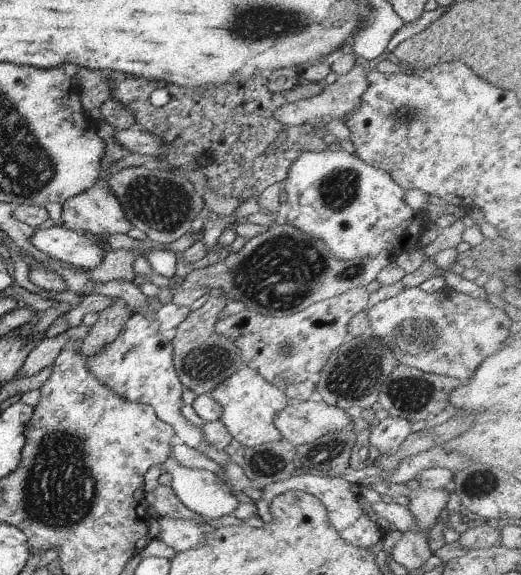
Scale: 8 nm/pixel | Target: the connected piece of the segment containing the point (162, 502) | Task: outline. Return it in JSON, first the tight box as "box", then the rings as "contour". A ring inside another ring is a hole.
{"box":[145,485,244,529],"contour":[[[160,485],[154,492],[145,491],[146,506],[152,503],[161,516],[166,516],[183,521],[194,521],[194,523],[202,526],[211,527],[213,529],[222,526],[241,525],[244,521],[235,515],[224,515],[218,519],[204,518],[199,513],[186,507],[180,498],[177,498],[176,492],[170,486]]]}

